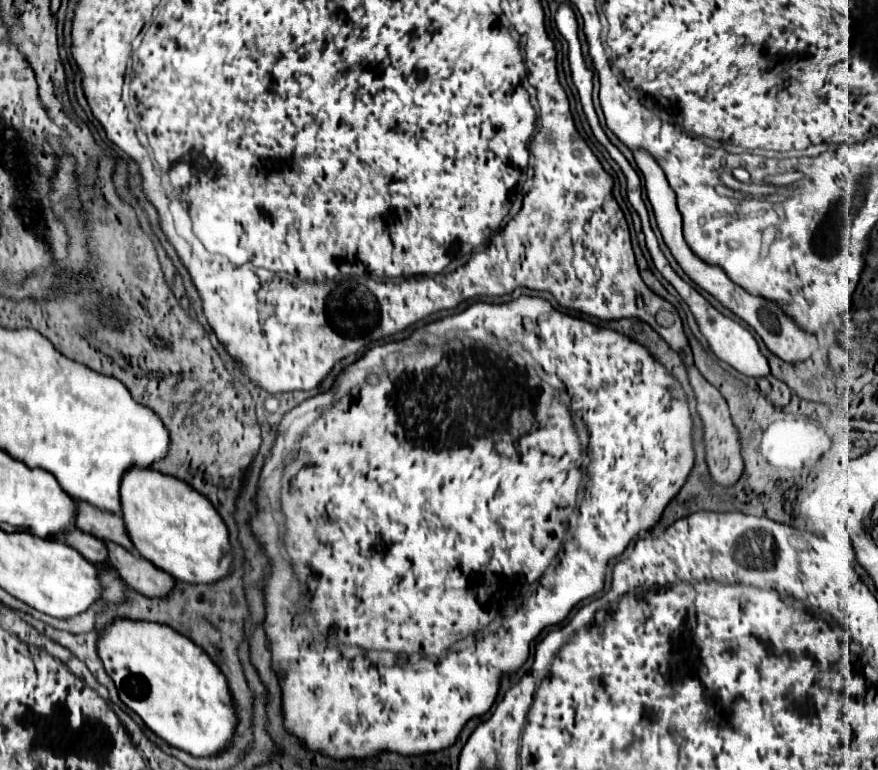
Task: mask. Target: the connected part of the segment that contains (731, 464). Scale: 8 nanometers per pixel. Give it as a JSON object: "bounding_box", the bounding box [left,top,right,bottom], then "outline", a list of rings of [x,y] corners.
{"bounding_box":[684,363,742,485],"outline":[[[684,363],[686,371],[688,371],[688,381],[694,389],[696,395],[696,411],[702,419],[704,425],[704,451],[706,451],[706,465],[708,471],[712,475],[712,479],[720,485],[732,485],[740,475],[742,475],[742,457],[740,457],[740,443],[736,437],[736,429],[730,421],[730,413],[728,413],[728,405],[724,401],[724,397],[720,395],[720,391],[712,385],[708,385],[708,381],[704,381],[704,377],[700,377],[698,369],[690,363]]]}

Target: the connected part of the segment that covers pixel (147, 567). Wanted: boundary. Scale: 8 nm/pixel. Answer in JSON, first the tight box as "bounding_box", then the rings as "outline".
{"bounding_box":[108,545,174,599],"outline":[[[108,545],[108,563],[118,569],[122,579],[128,587],[132,587],[136,593],[144,597],[158,597],[166,599],[168,593],[174,589],[174,577],[164,573],[162,569],[156,569],[150,561],[146,561],[140,555],[128,553],[126,549],[120,549],[120,545]]]}

